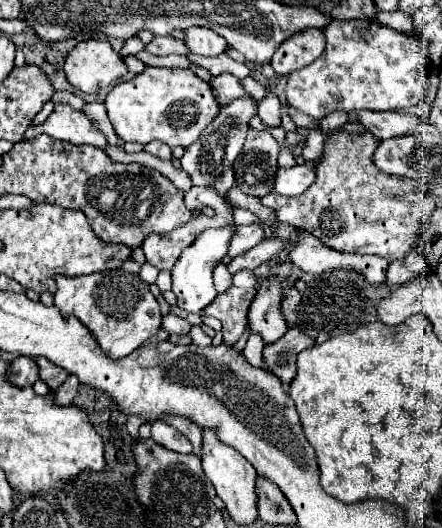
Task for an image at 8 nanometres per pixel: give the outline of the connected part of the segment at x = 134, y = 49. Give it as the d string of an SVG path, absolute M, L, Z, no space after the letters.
M134 36L128 40L126 40L124 46L122 47L120 51L120 55L125 58L129 55L136 55L140 51L144 50L145 45L142 43L142 41Z

